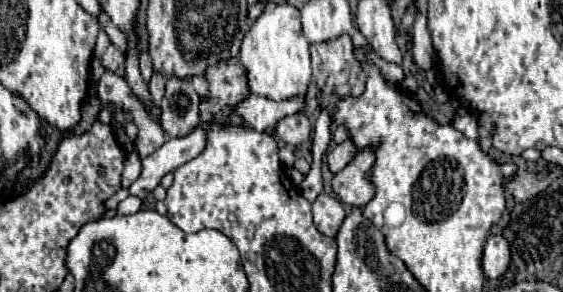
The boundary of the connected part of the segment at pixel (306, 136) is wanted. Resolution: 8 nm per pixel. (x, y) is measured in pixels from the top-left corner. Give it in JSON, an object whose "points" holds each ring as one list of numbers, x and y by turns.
{"points":[[302,112,286,116,276,124,276,136,280,140,284,140,286,144,292,144,292,146,308,144,310,142,310,130,312,130,310,120]]}

